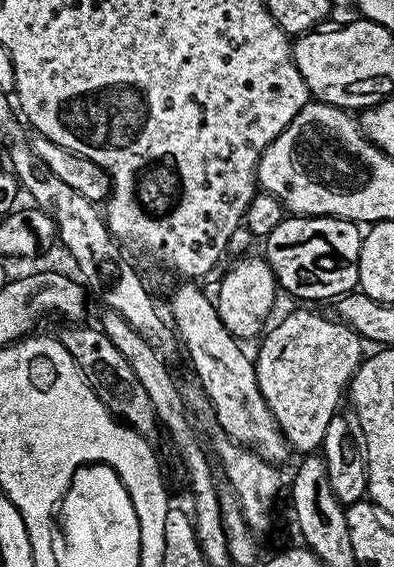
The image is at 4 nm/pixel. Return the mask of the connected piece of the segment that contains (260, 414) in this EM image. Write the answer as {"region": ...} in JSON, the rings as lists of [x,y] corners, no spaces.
{"region":[[[180,283],[172,293],[172,317],[171,324],[178,338],[182,349],[188,352],[188,361],[192,364],[192,369],[196,372],[196,377],[200,380],[200,385],[204,388],[204,393],[208,396],[208,401],[212,404],[212,409],[216,412],[216,421],[225,432],[227,438],[235,441],[239,445],[249,447],[264,461],[280,463],[287,453],[290,453],[290,446],[280,434],[274,415],[270,415],[270,409],[264,399],[256,382],[256,367],[251,356],[248,357],[240,350],[241,342],[232,336],[232,332],[224,326],[222,319],[216,310],[215,300],[208,297],[199,289],[196,283]]]}

